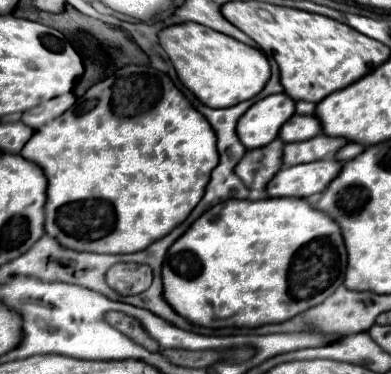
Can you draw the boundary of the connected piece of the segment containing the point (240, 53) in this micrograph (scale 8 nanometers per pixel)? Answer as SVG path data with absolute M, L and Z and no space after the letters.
M182 22L164 28L160 34L160 46L172 60L182 84L192 90L206 106L226 108L242 100L250 100L262 92L270 80L270 62L262 50L226 38L208 26L198 26L196 22Z

